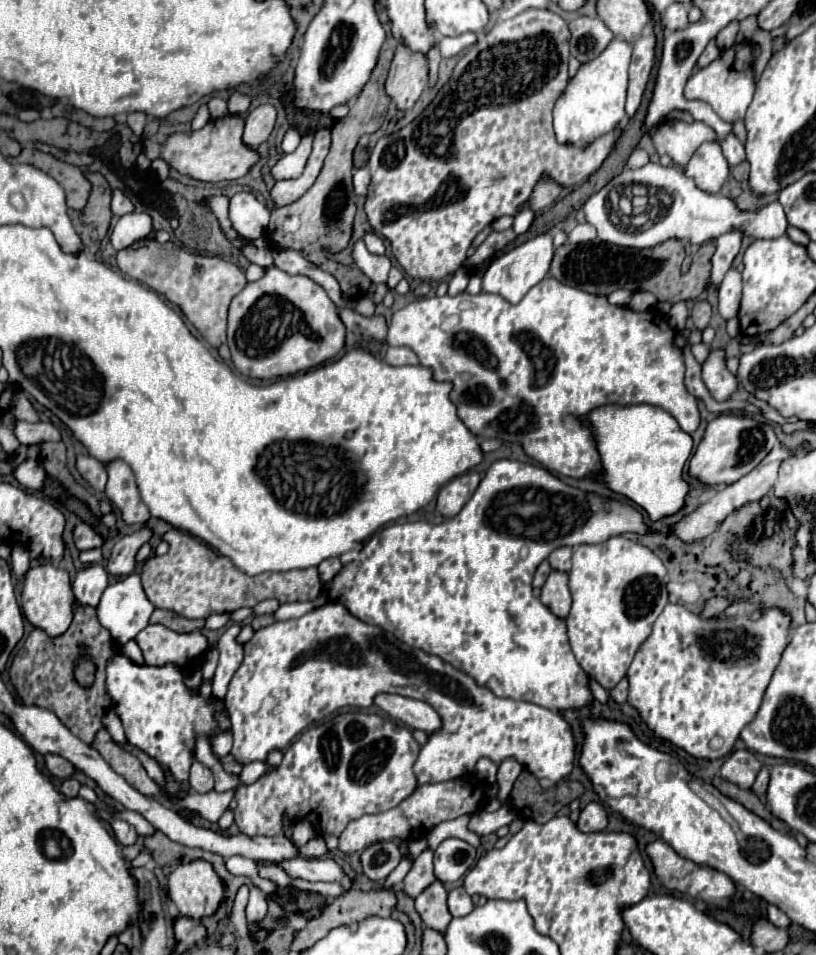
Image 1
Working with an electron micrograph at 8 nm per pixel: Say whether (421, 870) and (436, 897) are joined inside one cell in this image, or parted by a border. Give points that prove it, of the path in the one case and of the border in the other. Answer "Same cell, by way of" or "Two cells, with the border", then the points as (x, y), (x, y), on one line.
Two cells, with the border (415, 899), (418, 894), (422, 893), (422, 890), (425, 890), (437, 879)

